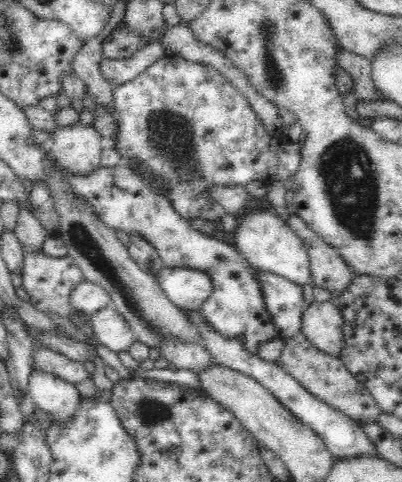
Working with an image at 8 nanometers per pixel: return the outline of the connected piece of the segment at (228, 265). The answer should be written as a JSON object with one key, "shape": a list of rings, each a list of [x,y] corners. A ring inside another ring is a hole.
{"shape":[[[119,163],[115,167],[101,167],[93,170],[90,174],[81,175],[69,172],[69,170],[62,171],[62,181],[66,181],[70,188],[80,199],[92,205],[93,211],[98,213],[103,223],[115,231],[124,231],[128,235],[131,233],[138,233],[143,239],[146,239],[159,254],[159,257],[167,268],[184,268],[201,270],[211,278],[214,288],[211,290],[210,297],[200,305],[198,311],[202,318],[223,337],[239,337],[242,338],[244,348],[253,354],[257,354],[260,345],[267,343],[278,337],[277,330],[274,323],[270,320],[270,313],[265,309],[264,297],[262,296],[262,289],[258,281],[254,278],[255,269],[246,258],[231,245],[223,241],[219,241],[210,235],[204,234],[196,230],[189,220],[181,217],[171,202],[157,192],[151,190],[149,186],[143,182],[129,165]]]}

